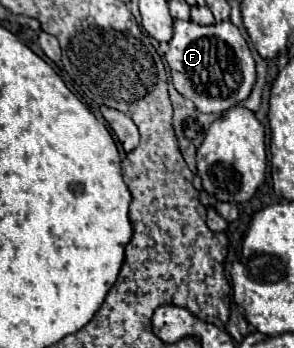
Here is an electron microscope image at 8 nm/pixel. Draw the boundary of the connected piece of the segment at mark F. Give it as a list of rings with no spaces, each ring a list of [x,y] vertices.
[[[175,20],[175,32],[169,46],[165,60],[171,70],[173,86],[181,96],[193,100],[203,114],[225,112],[251,94],[255,84],[255,60],[247,40],[229,20],[211,26]]]

